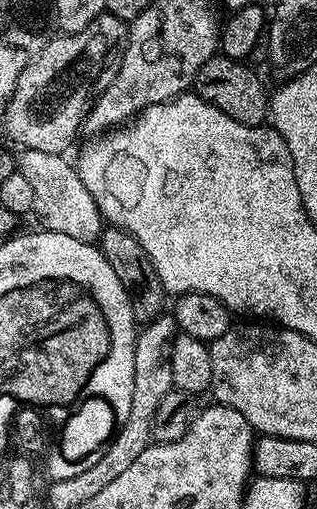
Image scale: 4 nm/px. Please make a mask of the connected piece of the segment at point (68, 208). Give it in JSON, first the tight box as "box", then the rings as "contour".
{"box":[16,149,105,243],"contour":[[[26,149],[16,157],[16,171],[23,174],[30,183],[35,197],[33,212],[46,231],[66,234],[67,238],[81,242],[96,243],[105,228],[94,196],[83,186],[82,178],[76,167],[60,153],[48,154],[47,151]]]}

